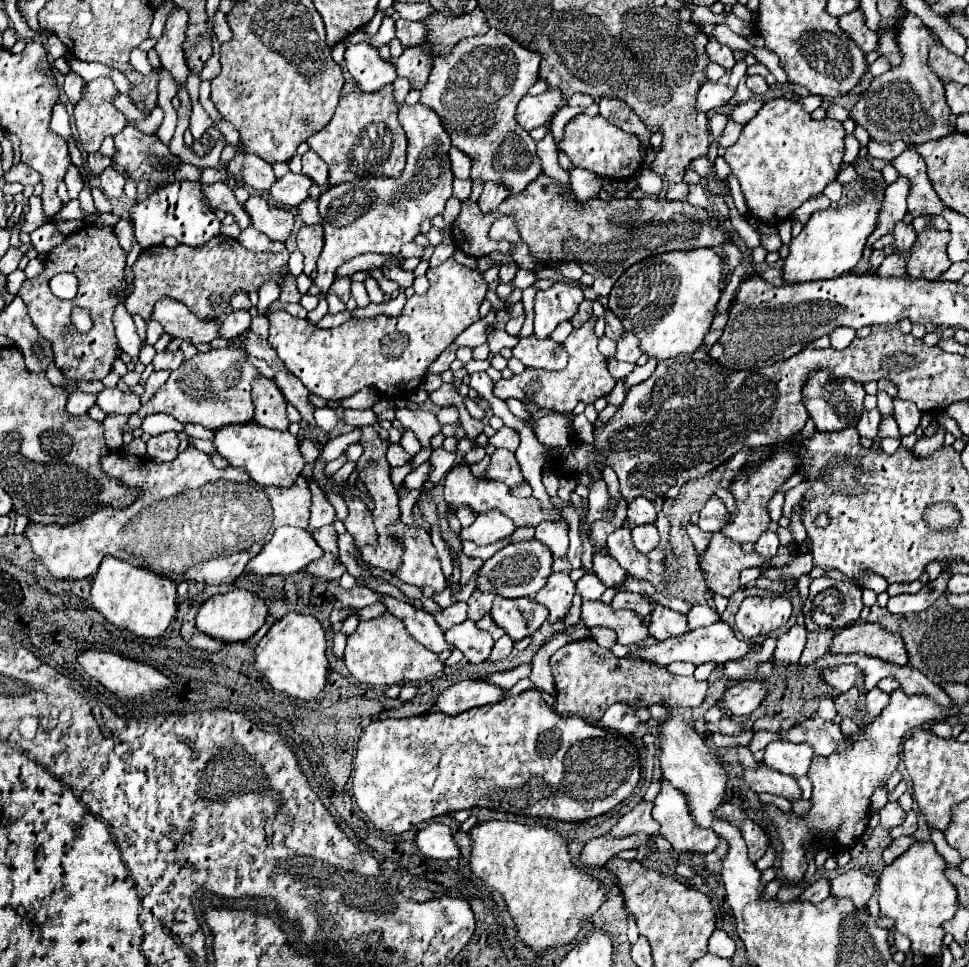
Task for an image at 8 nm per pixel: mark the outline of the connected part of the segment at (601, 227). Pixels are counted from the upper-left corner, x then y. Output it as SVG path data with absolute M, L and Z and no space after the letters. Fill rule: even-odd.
M540 174L528 190L520 194L510 194L494 212L484 214L478 202L464 200L462 210L452 226L454 246L468 256L480 258L488 256L492 250L498 250L488 232L490 226L504 214L514 216L516 228L522 242L530 246L530 252L552 266L556 262L578 262L584 272L592 274L596 280L596 294L608 296L614 282L628 270L632 264L674 250L696 250L696 248L716 248L732 240L732 234L722 226L712 226L710 216L704 208L692 206L688 202L670 202L670 200L612 200L602 202L592 198L584 206L576 208L576 198L566 198L564 190L556 182Z

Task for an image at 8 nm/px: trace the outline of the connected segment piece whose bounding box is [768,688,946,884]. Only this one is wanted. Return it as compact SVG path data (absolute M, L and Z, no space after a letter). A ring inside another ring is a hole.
M900 688L892 692L890 704L882 710L882 714L862 728L862 734L852 736L852 748L842 752L842 754L832 754L828 758L816 756L812 760L808 778L814 784L812 792L812 808L806 816L796 816L796 814L784 814L776 806L768 804L768 816L774 820L774 824L780 830L780 840L784 844L782 850L782 874L790 882L800 882L806 874L806 850L804 842L820 842L820 844L810 844L812 852L816 854L822 844L838 844L840 850L852 848L858 838L864 834L868 820L870 820L870 796L880 786L886 782L892 772L896 770L900 762L898 746L904 738L906 732L922 726L924 722L936 720L936 718L946 718L942 706L936 704L928 696L908 696Z

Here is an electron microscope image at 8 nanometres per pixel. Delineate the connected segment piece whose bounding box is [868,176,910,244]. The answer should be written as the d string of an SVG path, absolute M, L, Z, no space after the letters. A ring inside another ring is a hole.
M898 176L896 182L886 186L884 202L880 208L880 218L876 222L876 230L868 238L868 244L874 244L882 234L892 232L894 224L904 218L908 192L910 192L910 182L908 182L908 178L902 178L902 176Z

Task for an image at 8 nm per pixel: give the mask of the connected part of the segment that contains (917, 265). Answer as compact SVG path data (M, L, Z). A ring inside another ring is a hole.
M932 226L918 234L916 242L910 248L910 258L906 266L908 276L938 280L950 268L950 260L946 254L948 238L948 232L940 232Z

